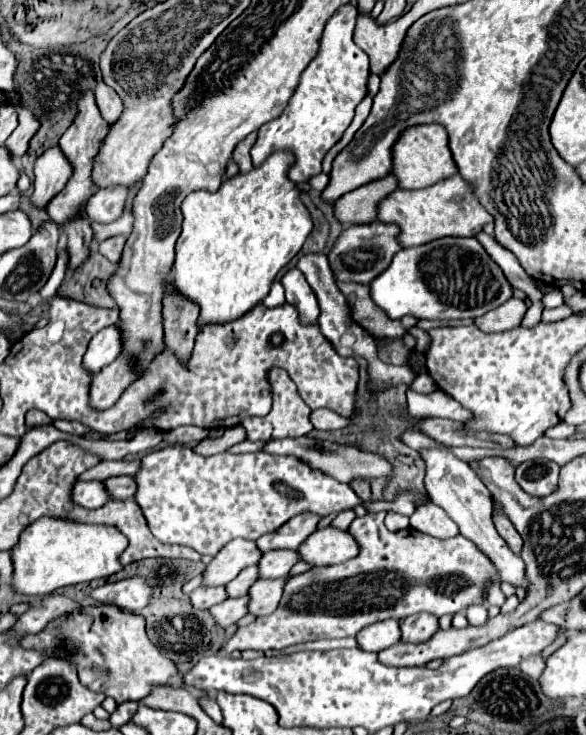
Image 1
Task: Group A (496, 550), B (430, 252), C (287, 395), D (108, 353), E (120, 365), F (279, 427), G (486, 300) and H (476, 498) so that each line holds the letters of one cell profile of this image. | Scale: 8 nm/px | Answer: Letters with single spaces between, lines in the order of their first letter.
A H
B G
C F
D
E

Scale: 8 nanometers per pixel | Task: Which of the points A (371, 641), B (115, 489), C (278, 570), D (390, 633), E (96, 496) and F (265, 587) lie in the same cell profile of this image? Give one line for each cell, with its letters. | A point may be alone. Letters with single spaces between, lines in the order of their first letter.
A D
B
C
E
F

